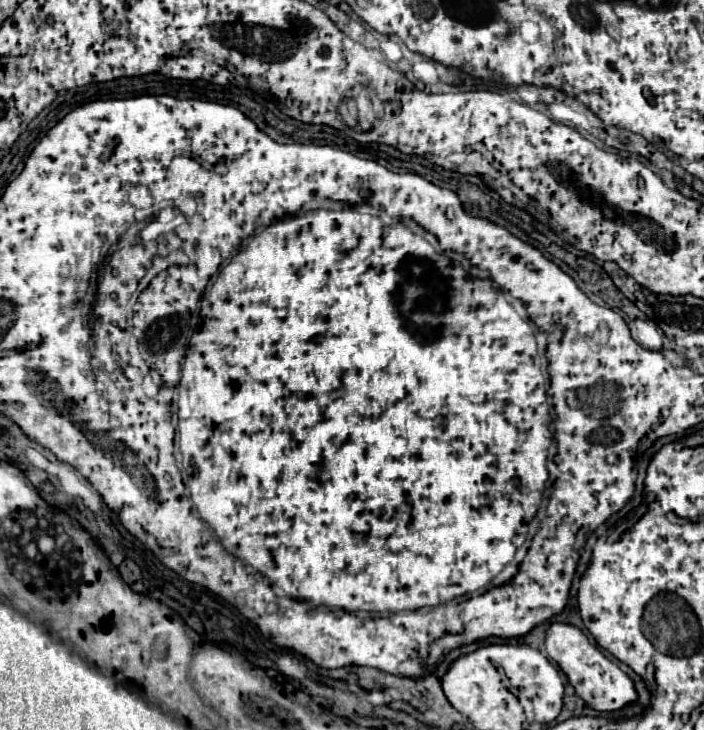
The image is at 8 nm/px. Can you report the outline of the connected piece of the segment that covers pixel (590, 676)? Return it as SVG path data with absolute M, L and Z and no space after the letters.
M552 623L546 633L546 653L552 661L560 665L570 685L576 689L576 693L584 699L584 703L590 709L618 711L638 699L634 681L616 663L606 659L602 650L600 651L598 647L590 643L588 637L578 627L564 625L564 623Z

